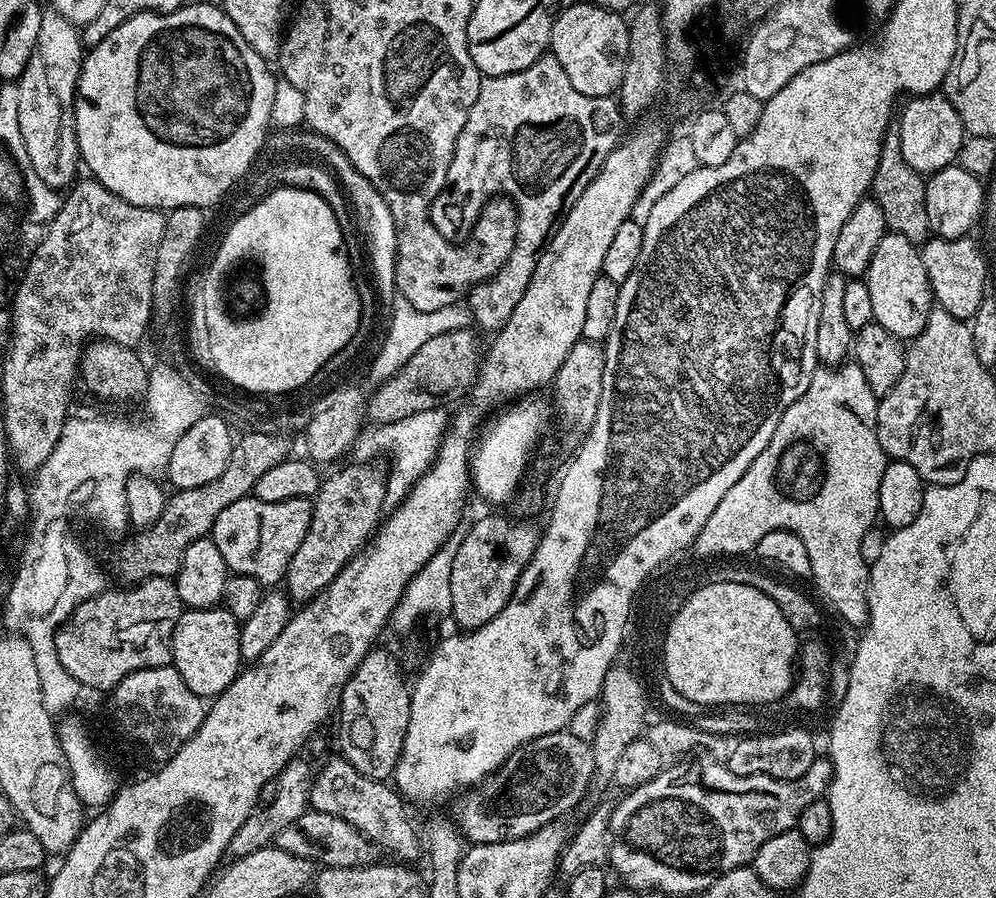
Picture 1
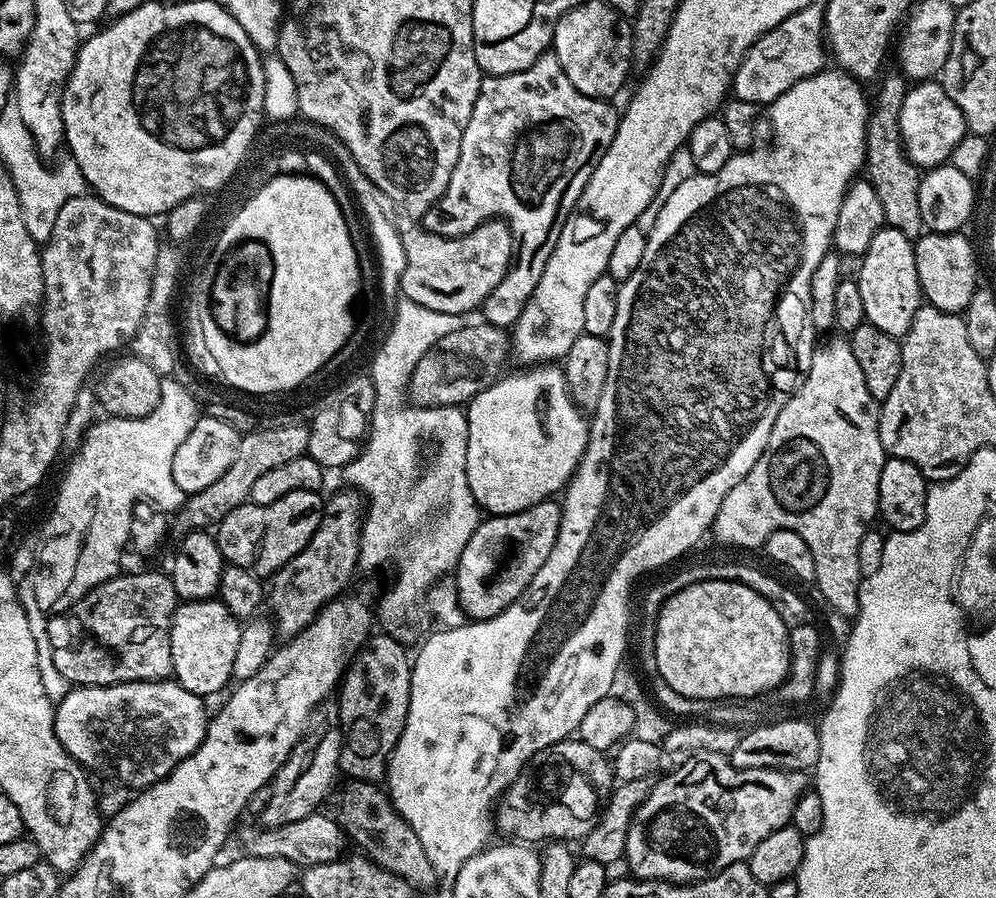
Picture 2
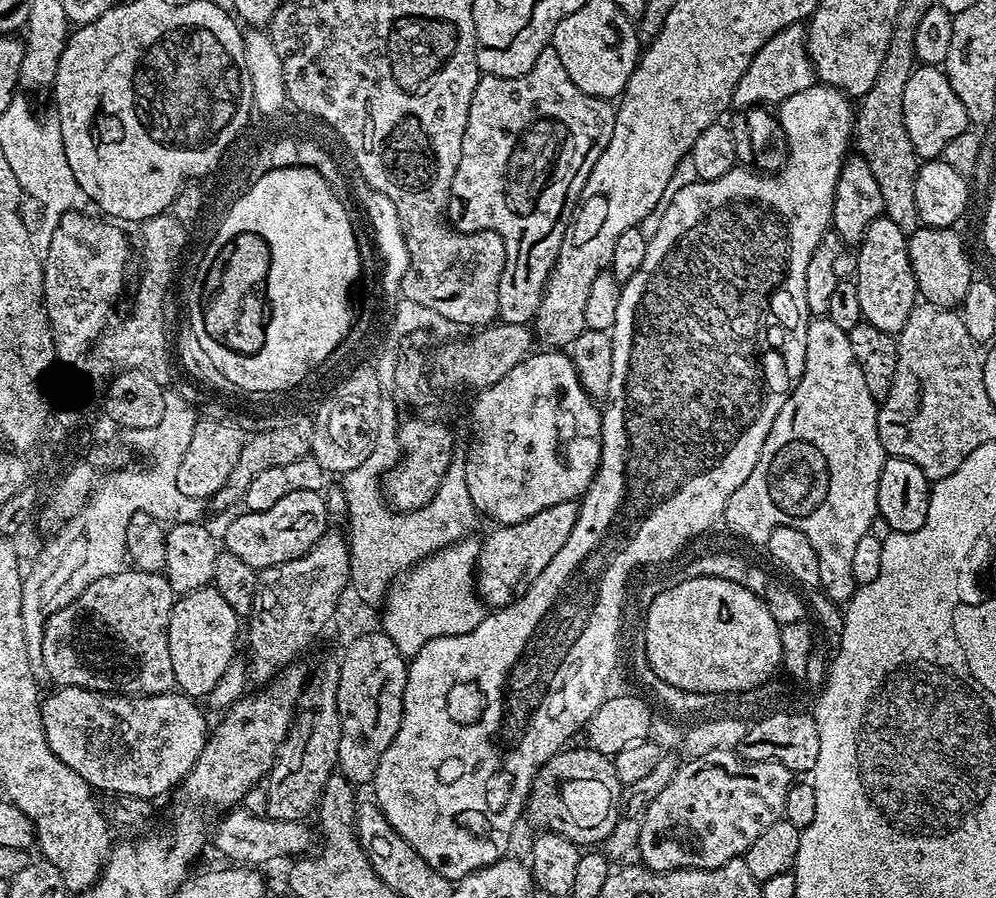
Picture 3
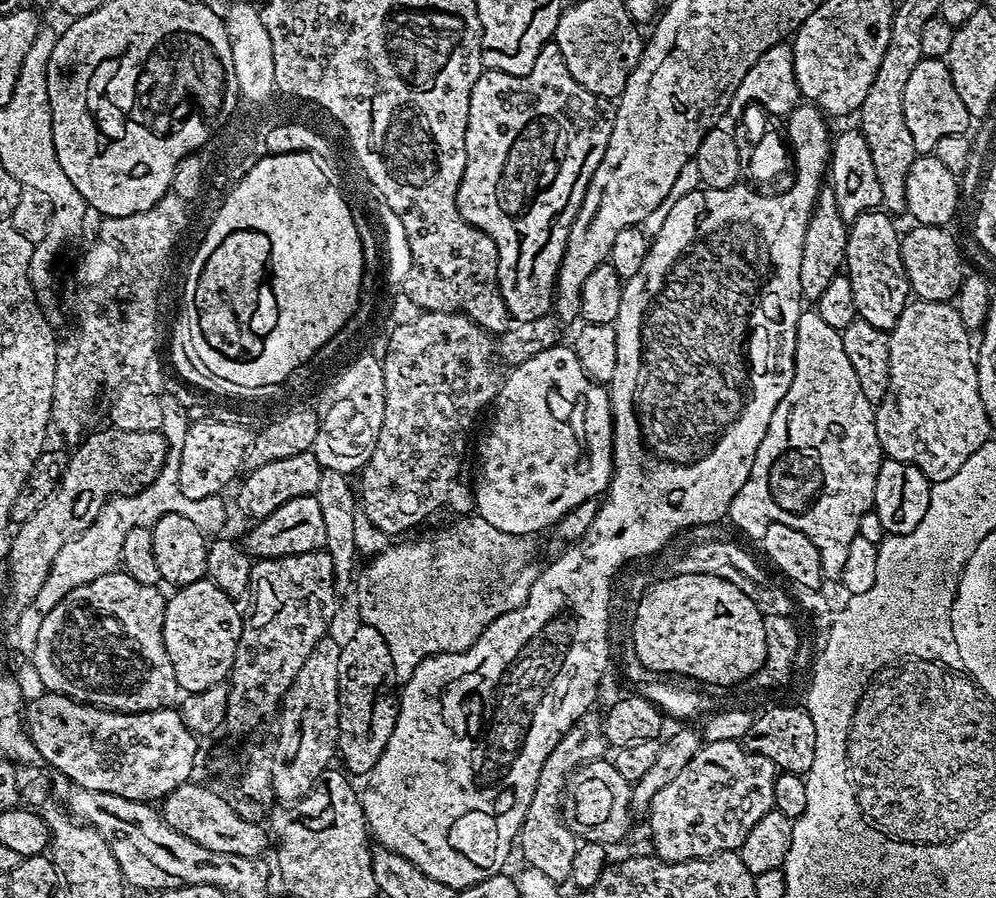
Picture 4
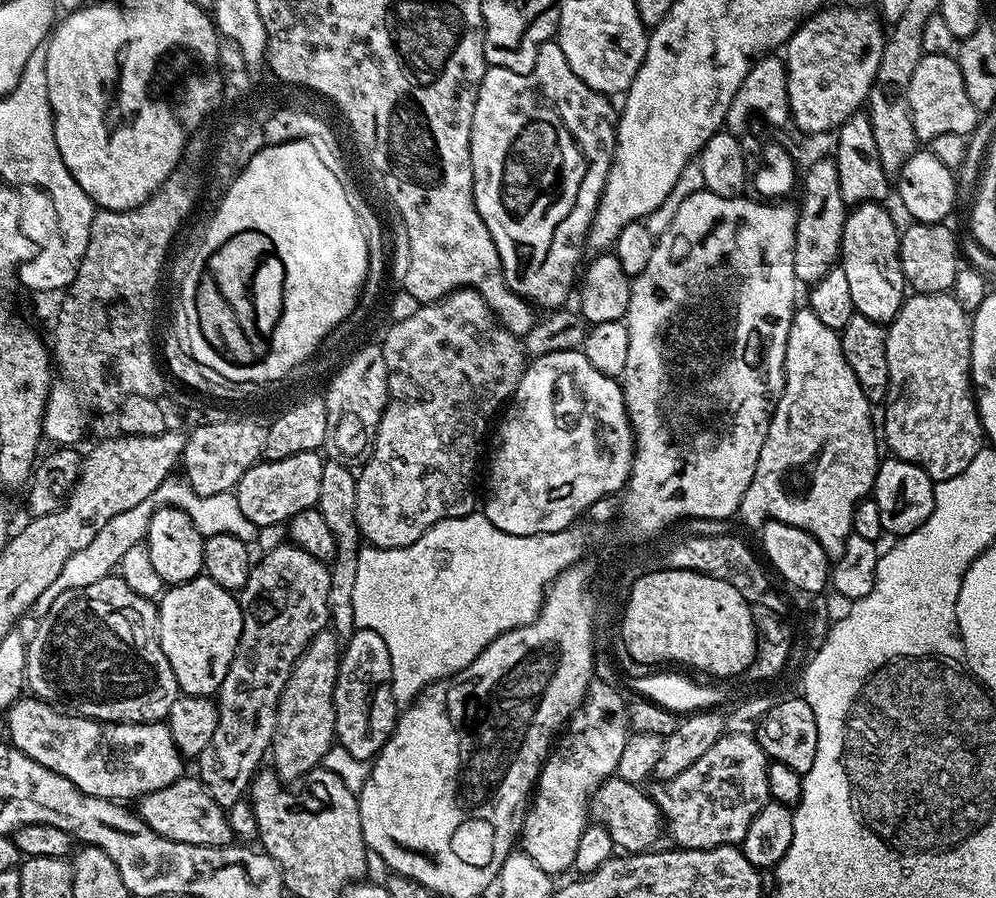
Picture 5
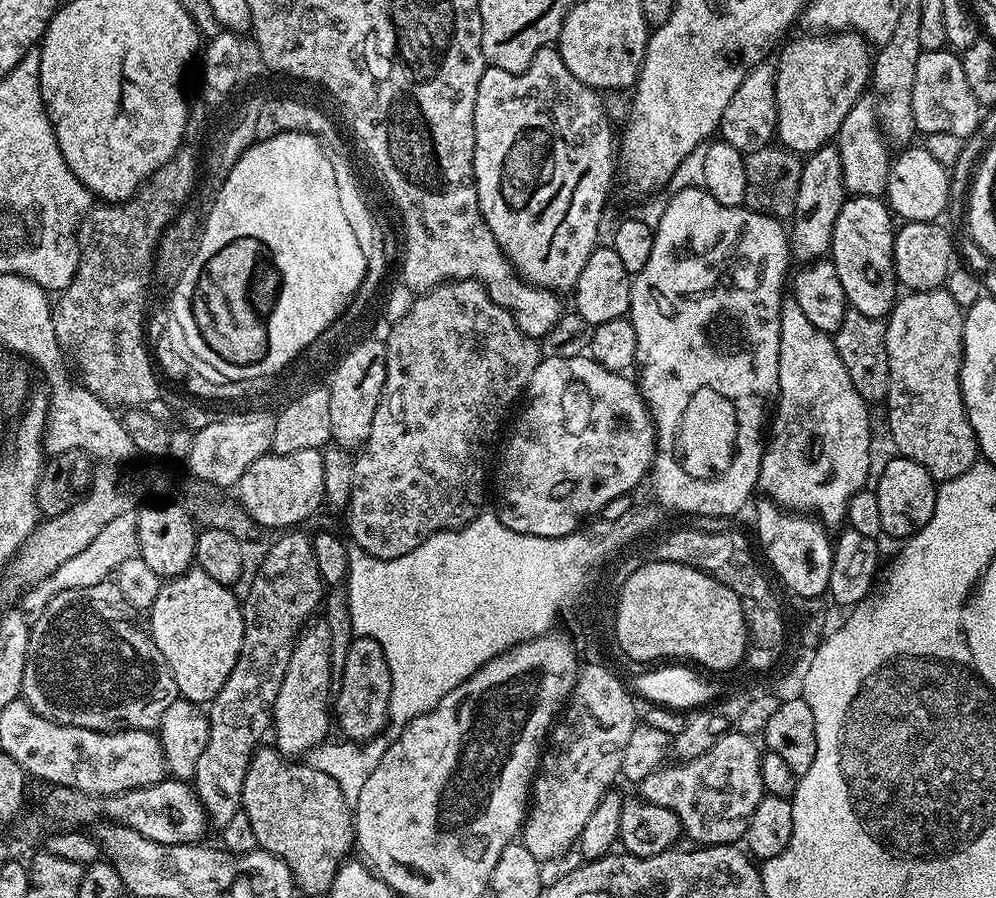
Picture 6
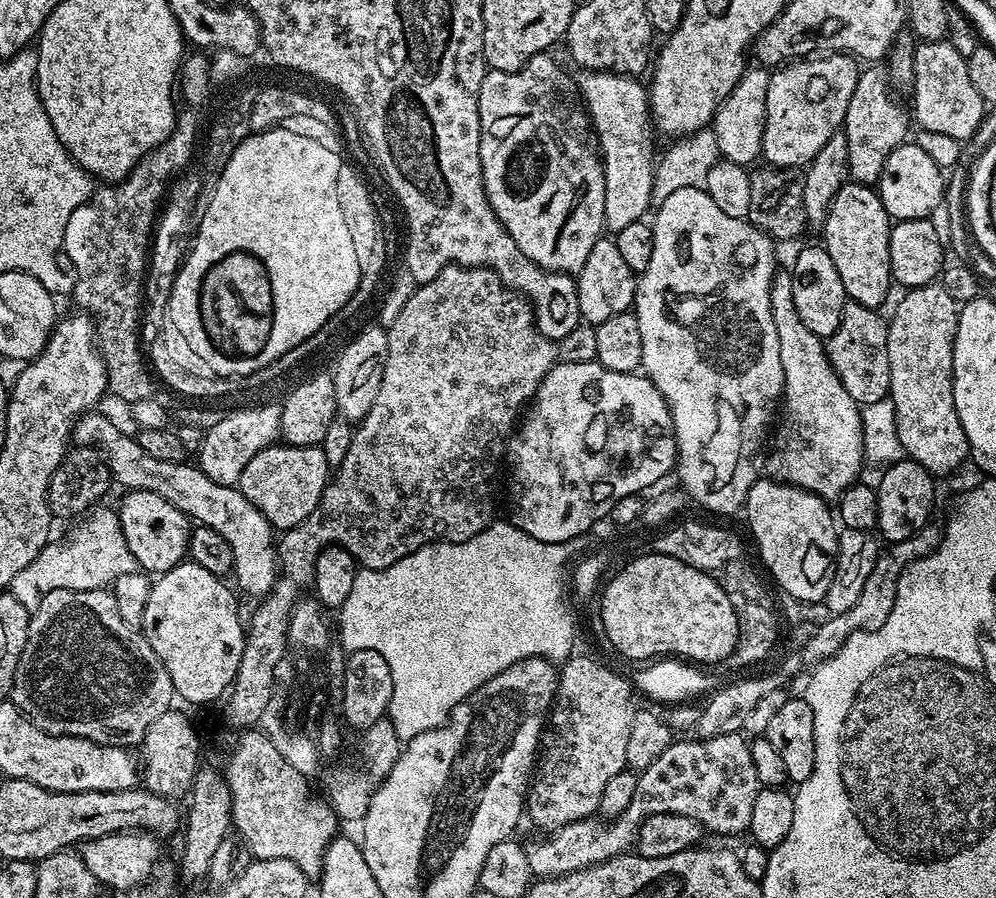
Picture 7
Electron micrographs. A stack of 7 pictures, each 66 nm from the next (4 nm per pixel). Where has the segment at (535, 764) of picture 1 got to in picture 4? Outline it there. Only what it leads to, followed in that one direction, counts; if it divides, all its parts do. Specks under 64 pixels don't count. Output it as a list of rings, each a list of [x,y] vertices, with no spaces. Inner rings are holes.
[[[611,759],[592,760],[583,768],[575,769],[574,775],[567,781],[566,796],[569,801],[572,799],[570,827],[581,841],[613,846],[631,830],[634,819],[632,784],[618,774]]]

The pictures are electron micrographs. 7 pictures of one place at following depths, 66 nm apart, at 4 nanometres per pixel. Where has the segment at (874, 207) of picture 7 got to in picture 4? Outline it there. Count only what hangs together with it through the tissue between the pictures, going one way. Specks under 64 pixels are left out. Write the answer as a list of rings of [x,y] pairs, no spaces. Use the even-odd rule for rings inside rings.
[[[883,210],[862,214],[848,230],[844,264],[854,290],[857,317],[870,326],[891,330],[902,310],[910,303],[910,289],[900,253],[901,233],[892,225],[893,217]]]

